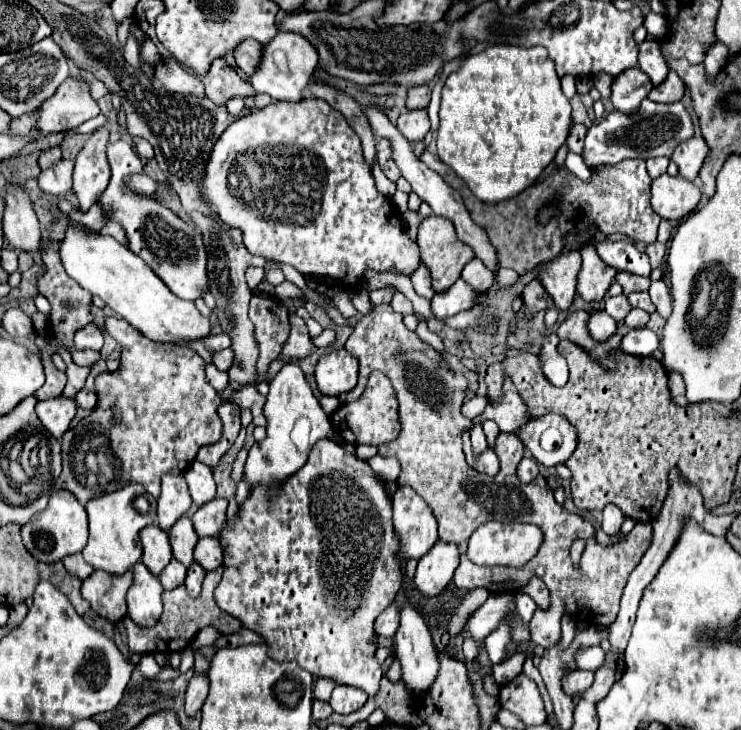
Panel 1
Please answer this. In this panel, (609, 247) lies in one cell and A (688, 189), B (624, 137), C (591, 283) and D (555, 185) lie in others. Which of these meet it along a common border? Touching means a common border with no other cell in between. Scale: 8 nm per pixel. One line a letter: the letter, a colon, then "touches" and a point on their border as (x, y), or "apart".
A: apart
B: apart
C: touches (604, 261)
D: touches (633, 241)

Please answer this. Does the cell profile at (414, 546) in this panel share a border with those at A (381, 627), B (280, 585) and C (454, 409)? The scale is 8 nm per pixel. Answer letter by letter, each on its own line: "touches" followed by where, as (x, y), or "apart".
A: apart
B: touches (396, 529)
C: touches (426, 504)

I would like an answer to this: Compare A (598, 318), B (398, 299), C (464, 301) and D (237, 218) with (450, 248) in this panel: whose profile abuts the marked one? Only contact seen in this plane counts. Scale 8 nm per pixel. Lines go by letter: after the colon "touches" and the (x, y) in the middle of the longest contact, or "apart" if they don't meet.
A: apart
B: apart
C: touches (449, 286)
D: touches (419, 250)

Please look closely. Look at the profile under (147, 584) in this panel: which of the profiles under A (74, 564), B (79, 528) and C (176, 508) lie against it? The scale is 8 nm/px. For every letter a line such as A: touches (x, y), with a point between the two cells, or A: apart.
A: apart
B: apart
C: apart

